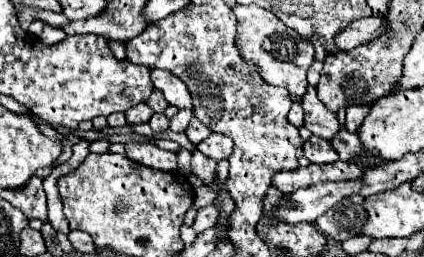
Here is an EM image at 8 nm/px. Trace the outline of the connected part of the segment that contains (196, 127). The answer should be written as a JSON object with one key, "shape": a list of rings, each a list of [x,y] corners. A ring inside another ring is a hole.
{"shape":[[[195,116],[191,118],[189,126],[185,128],[185,136],[187,136],[189,142],[193,142],[193,144],[199,144],[199,142],[205,140],[209,134],[211,134],[211,130],[209,130],[205,124],[201,124]]]}

